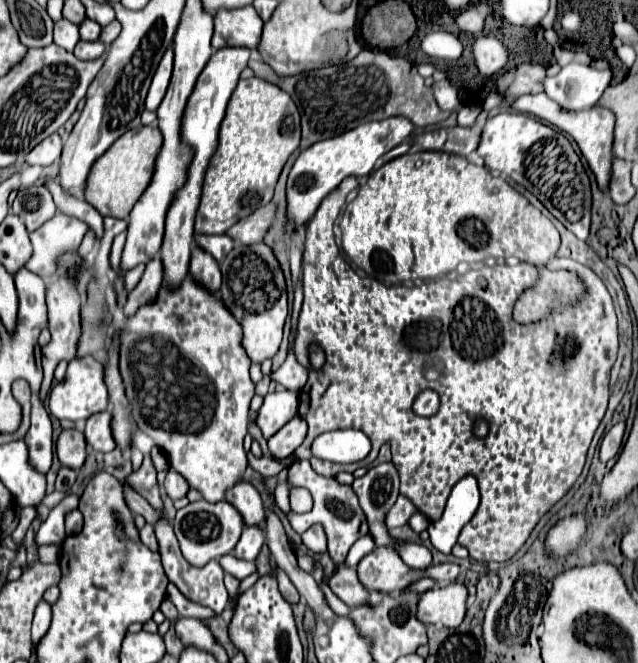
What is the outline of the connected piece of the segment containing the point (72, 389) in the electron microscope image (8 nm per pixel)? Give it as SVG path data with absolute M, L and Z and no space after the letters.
M84 356L82 360L74 358L68 364L66 378L50 390L48 406L50 406L50 414L54 418L58 418L58 420L66 418L66 420L72 420L72 422L86 420L92 414L106 410L106 406L108 406L108 388L106 388L106 382L104 382L104 366L94 356Z

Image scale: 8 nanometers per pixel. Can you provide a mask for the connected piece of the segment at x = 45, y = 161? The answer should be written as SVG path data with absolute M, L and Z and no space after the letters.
M58 134L48 136L46 140L42 140L28 156L26 162L28 164L40 164L40 166L50 166L52 162L56 162L62 154L62 138Z

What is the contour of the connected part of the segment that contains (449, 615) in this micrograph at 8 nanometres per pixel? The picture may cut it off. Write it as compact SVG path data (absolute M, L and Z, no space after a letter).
M462 584L432 588L418 600L418 620L422 624L442 624L456 628L466 614L468 590Z

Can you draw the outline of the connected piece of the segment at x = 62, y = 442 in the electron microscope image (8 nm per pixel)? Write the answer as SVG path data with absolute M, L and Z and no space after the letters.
M62 430L56 442L56 454L62 466L80 470L86 460L86 440L84 434L78 430Z

